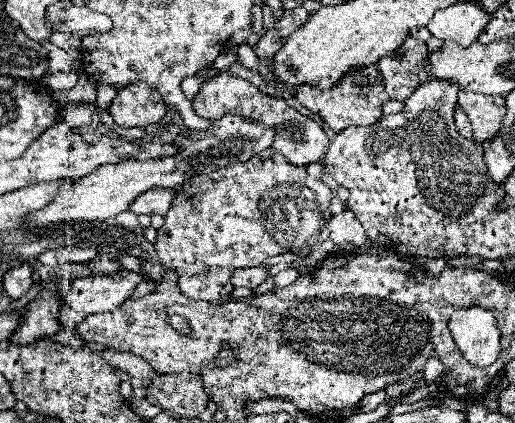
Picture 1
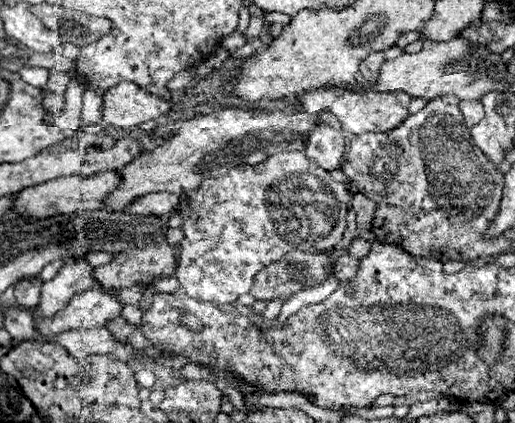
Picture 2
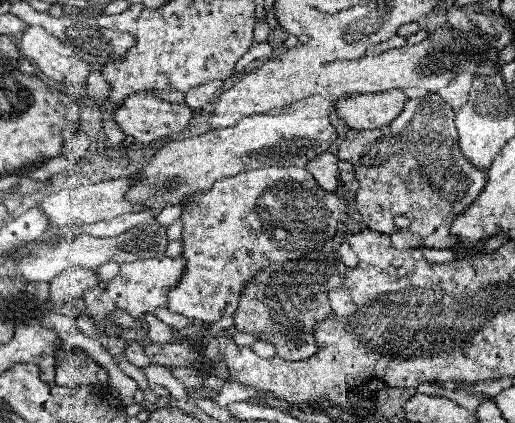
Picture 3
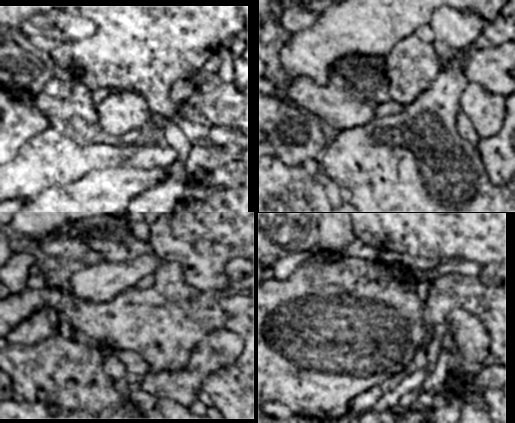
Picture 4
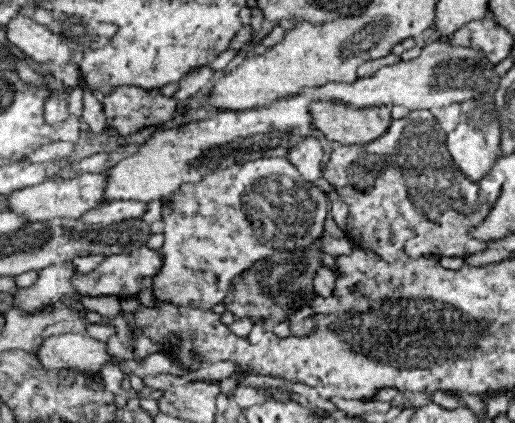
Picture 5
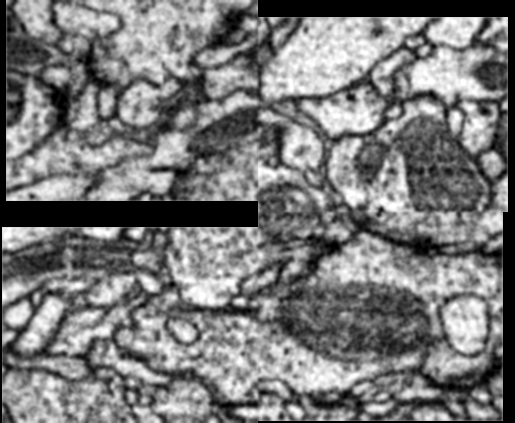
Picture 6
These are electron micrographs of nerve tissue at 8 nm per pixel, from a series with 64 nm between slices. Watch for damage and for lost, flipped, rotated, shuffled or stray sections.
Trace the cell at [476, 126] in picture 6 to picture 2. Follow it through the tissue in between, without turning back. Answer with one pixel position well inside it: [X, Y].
[495, 134]

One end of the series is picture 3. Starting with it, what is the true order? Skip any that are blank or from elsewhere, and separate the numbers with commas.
3, 5, 2, 6, 1, 4

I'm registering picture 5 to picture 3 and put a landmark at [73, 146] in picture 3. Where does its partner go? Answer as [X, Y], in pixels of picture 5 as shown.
[60, 137]

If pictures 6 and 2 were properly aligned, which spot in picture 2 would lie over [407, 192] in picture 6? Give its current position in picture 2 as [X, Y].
[425, 185]

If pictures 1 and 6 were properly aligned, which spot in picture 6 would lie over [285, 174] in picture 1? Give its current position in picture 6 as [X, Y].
[279, 180]

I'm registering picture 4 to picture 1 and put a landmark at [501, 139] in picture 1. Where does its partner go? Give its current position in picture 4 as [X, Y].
[502, 139]

